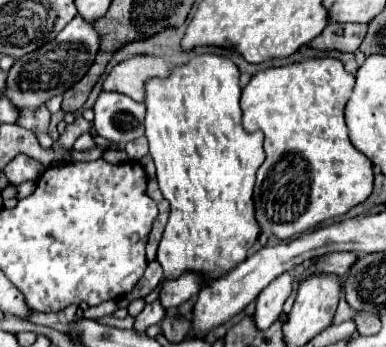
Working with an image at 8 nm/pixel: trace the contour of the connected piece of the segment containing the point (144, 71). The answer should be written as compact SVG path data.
M134 56L112 68L110 76L104 80L106 92L120 92L136 102L144 102L144 84L150 78L168 78L170 66L156 56Z

